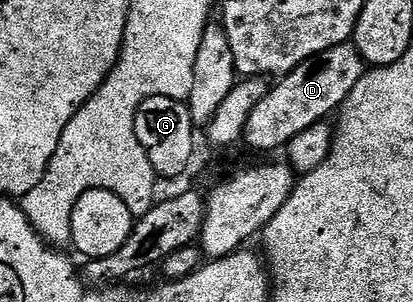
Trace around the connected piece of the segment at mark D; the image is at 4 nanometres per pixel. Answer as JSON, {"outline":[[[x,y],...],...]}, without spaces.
{"outline":[[[352,42],[334,46],[321,56],[298,65],[289,76],[273,83],[258,106],[254,106],[244,127],[243,143],[260,152],[283,149],[295,136],[302,134],[302,130],[310,130],[310,126],[327,121],[328,115],[332,111],[335,113],[352,93],[354,86],[358,86],[365,71],[364,60]]]}

